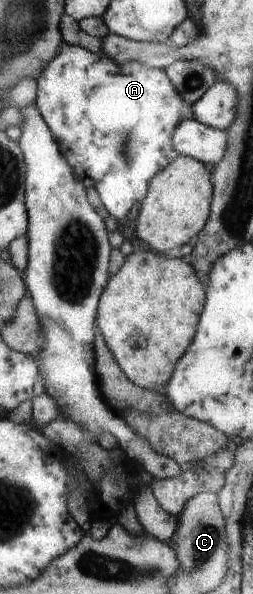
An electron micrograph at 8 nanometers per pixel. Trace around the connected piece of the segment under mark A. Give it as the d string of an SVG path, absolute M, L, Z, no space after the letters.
M65 40L61 45L59 54L57 54L47 65L47 68L38 76L38 89L36 105L40 108L41 114L48 124L48 127L52 129L53 136L60 145L61 152L64 153L64 157L68 160L73 172L76 173L77 180L80 180L86 188L94 188L104 208L115 220L125 218L125 216L131 212L131 208L135 206L135 203L143 204L145 197L148 195L152 180L160 174L160 171L167 168L169 164L180 155L173 144L173 135L176 134L177 127L179 127L184 120L196 118L194 104L187 102L180 95L180 92L176 89L170 76L166 73L166 69L150 67L139 61L120 65L117 64L116 60L113 60L103 52L94 53L89 49L69 44Z

